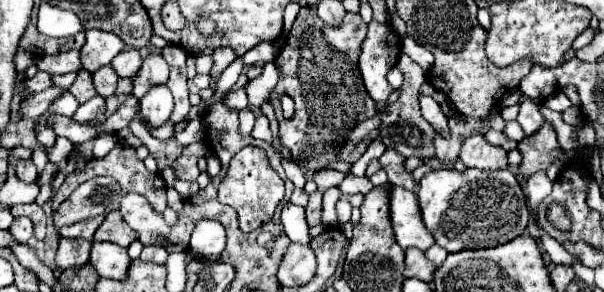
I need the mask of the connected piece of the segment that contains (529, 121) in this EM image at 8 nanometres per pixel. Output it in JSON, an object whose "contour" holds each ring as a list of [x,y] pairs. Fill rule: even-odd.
{"contour":[[[528,98],[522,100],[522,104],[520,104],[520,114],[518,114],[516,120],[518,120],[518,124],[522,126],[522,130],[524,130],[526,136],[536,134],[536,132],[544,126],[544,122],[546,122],[546,120],[542,118],[540,110],[538,110],[538,104],[532,102],[532,100],[528,100]]]}

